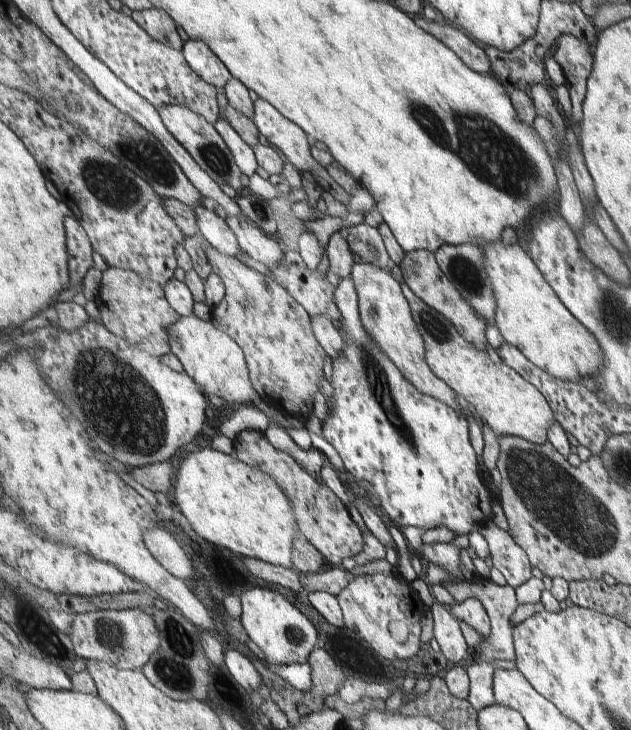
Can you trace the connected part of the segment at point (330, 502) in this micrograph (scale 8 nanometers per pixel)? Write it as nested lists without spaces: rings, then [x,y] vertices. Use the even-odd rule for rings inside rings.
[[[257,430],[242,432],[240,438],[233,442],[233,447],[239,459],[251,466],[257,466],[281,486],[281,490],[287,494],[289,504],[297,516],[301,535],[308,538],[327,561],[341,567],[343,558],[359,556],[359,552],[365,550],[362,530],[353,520],[343,500],[323,481],[315,480],[291,454],[275,448],[263,433]]]

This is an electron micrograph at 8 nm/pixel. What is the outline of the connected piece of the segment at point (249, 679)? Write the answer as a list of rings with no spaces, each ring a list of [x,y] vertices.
[[[230,649],[224,653],[224,664],[234,677],[236,682],[247,692],[257,691],[260,688],[264,676],[259,672],[259,668],[254,661],[239,649]]]

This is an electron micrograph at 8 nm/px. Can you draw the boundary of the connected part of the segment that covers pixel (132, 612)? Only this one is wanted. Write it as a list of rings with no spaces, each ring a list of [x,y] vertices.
[[[139,609],[95,610],[76,614],[69,635],[79,658],[108,662],[123,670],[143,668],[161,646],[161,630],[157,630],[153,614]]]

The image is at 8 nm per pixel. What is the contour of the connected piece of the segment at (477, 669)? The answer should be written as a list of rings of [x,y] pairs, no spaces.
[[[479,660],[466,668],[471,682],[471,694],[468,700],[479,712],[496,703],[493,690],[495,669],[493,662],[480,662]]]

